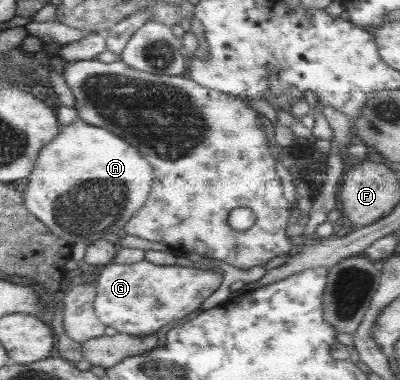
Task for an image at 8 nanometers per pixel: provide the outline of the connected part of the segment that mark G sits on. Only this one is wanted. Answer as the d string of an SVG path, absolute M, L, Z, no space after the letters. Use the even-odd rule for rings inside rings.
M147 260L132 264L111 263L105 266L95 284L96 296L94 311L101 323L113 327L118 333L129 335L149 335L155 333L173 321L181 321L195 309L202 307L204 301L217 290L223 279L223 270L205 270L200 268L182 267L177 264L157 265Z

